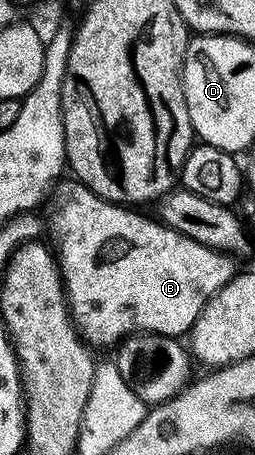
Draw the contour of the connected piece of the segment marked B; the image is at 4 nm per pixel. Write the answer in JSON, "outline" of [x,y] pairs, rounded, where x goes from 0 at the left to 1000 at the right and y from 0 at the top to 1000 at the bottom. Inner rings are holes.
{"outline":[[[298,391],[263,393],[227,400],[188,431],[184,516],[208,523],[224,585],[239,591],[255,653],[271,659],[271,690],[322,745],[365,767],[443,767],[494,736],[722,738],[757,719],[812,659],[914,611],[918,571],[878,552],[749,530],[749,521],[651,499],[612,479],[549,473],[537,466],[549,462],[388,435]]]}

